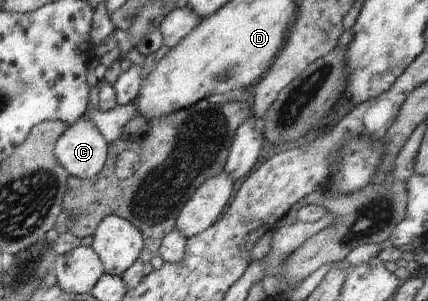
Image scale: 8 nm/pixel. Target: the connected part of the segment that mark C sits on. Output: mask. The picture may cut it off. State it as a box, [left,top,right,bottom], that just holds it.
[54,117,108,179]

